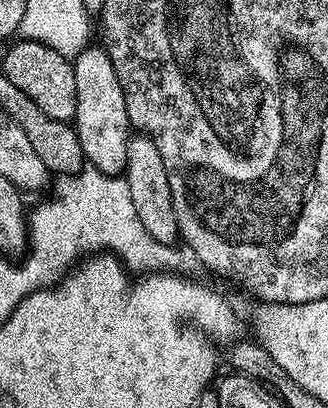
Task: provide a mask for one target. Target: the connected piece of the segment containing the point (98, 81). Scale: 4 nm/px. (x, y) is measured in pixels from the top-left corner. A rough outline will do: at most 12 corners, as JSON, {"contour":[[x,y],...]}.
{"contour":[[101,44],[73,58],[72,122],[87,162],[126,168],[132,126]]}

